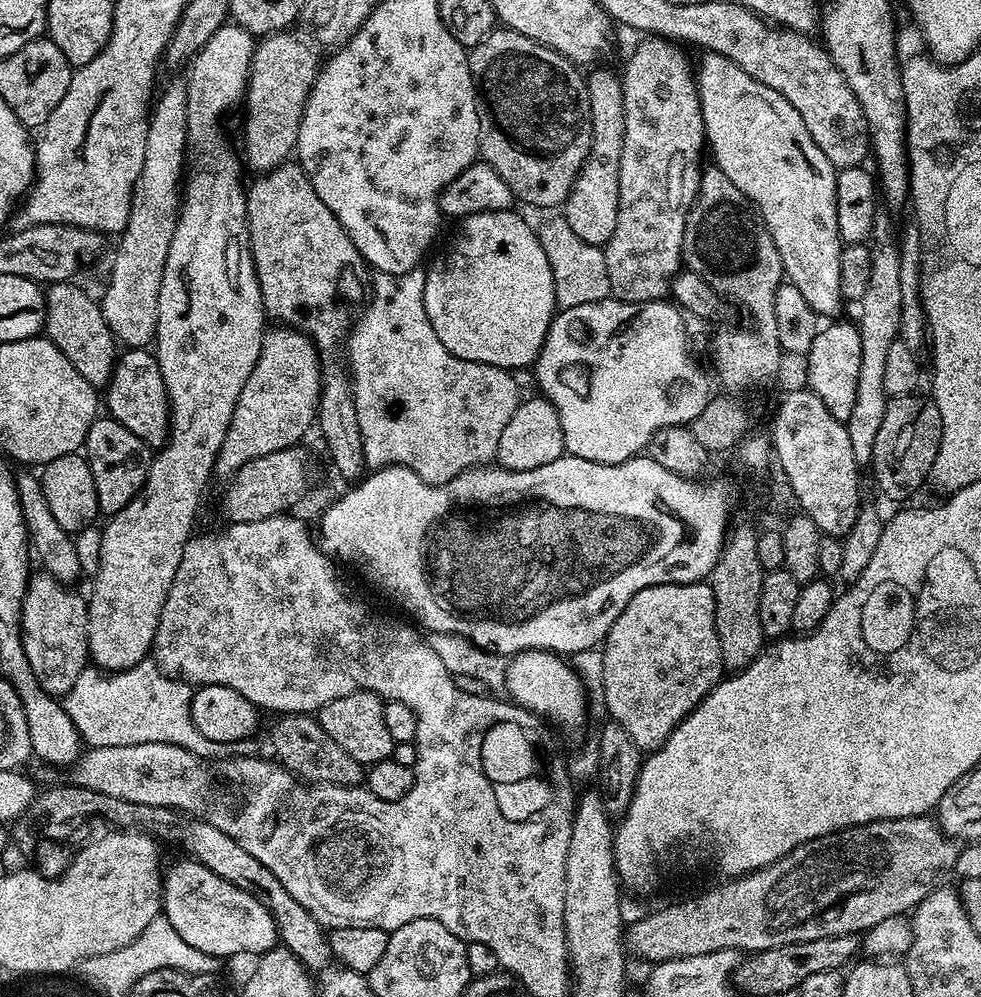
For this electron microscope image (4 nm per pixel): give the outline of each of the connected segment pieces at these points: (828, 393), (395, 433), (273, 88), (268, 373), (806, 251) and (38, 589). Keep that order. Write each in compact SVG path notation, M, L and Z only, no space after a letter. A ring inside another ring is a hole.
M844 318L837 319L817 331L814 343L810 345L806 357L808 363L808 381L806 387L809 392L818 394L822 398L826 410L834 414L834 418L848 421L853 413L854 398L857 397L859 366L862 363L862 347L859 330L855 323L847 324Z
M419 267L411 268L406 274L398 274L397 276L389 272L376 272L371 277L370 299L363 311L359 313L358 319L353 323L352 330L348 334L347 352L346 368L352 381L352 397L354 398L354 410L358 414L358 430L362 434L362 454L364 455L365 469L406 467L414 470L414 474L418 474L418 478L422 478L428 484L445 484L458 478L458 474L462 474L466 470L479 468L495 461L498 442L502 439L502 430L506 430L506 422L510 422L510 414L514 414L514 410L520 405L522 399L520 388L516 385L515 378L512 377L515 375L507 368L458 358L454 354L450 354L450 350L446 350L446 346L442 346L438 334L434 334L434 326L430 326L430 318L426 318L424 272ZM428 416L440 416L440 424L428 424Z
M292 30L273 32L263 37L252 55L252 74L248 78L244 112L243 159L256 174L270 172L285 163L295 153L298 126L317 74L322 67L322 56L311 43L299 40Z
M287 326L272 327L265 331L258 362L254 370L250 370L242 394L238 394L226 438L222 438L222 450L216 459L217 477L230 478L254 458L299 445L308 427L317 423L322 383L320 351L305 332Z
M705 51L701 56L704 57L701 58L700 64L698 60L698 67L695 69L696 89L704 119L704 136L707 147L710 149L710 156L716 159L713 160L715 167L720 168L722 174L726 174L726 178L730 178L730 182L734 182L734 186L738 186L738 190L742 190L742 194L746 194L746 198L750 198L750 202L756 207L761 220L764 221L766 230L770 230L770 238L774 238L774 246L778 246L778 258L782 258L787 283L793 284L802 293L802 298L806 298L809 306L816 311L817 317L839 317L841 315L840 304L845 303L845 298L840 293L840 275L838 274L838 258L842 247L842 241L838 234L838 208L836 206L838 169L830 162L830 158L826 158L826 154L822 154L822 150L818 150L818 142L814 142L814 138L810 138L810 130L806 130L806 122L802 122L802 114L798 114L798 110L794 110L794 106L790 106L790 102L786 102L786 98L782 94L778 94L777 90L772 90L769 86L764 86L762 82L752 78L742 70L742 67L735 65L730 58L723 57L722 54Z
M40 570L29 575L26 594L20 611L20 630L24 638L24 649L26 658L34 670L34 678L46 690L48 695L57 698L64 697L67 692L78 682L78 674L89 667L90 657L88 655L88 601L82 595L79 596L75 587L58 582L49 572Z

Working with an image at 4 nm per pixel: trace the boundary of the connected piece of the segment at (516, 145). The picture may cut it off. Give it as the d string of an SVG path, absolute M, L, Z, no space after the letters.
M503 26L497 27L485 40L478 42L476 48L471 49L468 65L472 71L472 81L476 87L476 99L480 106L480 156L483 163L494 166L494 170L498 170L502 182L506 182L506 186L510 186L513 197L519 203L521 200L522 203L533 204L536 208L552 208L555 204L556 207L563 205L590 154L592 119L590 118L590 98L588 97L585 73L562 54L542 46L534 38L526 38L526 34L518 34L513 28Z

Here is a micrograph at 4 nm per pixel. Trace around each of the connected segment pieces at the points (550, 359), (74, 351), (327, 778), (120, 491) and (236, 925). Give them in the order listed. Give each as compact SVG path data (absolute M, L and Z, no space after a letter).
M609 298L590 302L586 306L574 306L557 311L556 315L552 317L552 325L536 359L534 373L536 372L536 384L541 388L537 389L545 400L551 402L554 410L558 410L558 418L562 422L564 431L564 450L567 455L586 458L590 462L599 464L621 464L632 456L641 455L654 438L654 434L658 434L658 430L679 424L691 425L692 420L698 418L698 414L702 414L702 410L706 410L710 399L708 376L700 369L699 362L692 357L692 348L688 345L688 332L684 329L684 320L686 321L685 313L675 303L669 302L667 299L631 304L625 300Z
M76 282L47 285L44 297L44 332L72 365L90 382L93 388L100 390L107 385L116 368L118 359L118 341L113 336L110 326L100 309L99 299L91 296L84 288L79 288Z
M285 712L275 717L272 724L272 748L276 751L275 759L281 768L291 772L298 780L306 784L329 784L337 790L352 790L365 783L366 768L346 754L326 730L322 730L315 715L302 712Z
M97 418L90 426L84 439L83 455L94 474L94 490L98 494L98 506L101 513L111 514L122 510L144 488L148 477L150 449L126 426L111 418Z
M183 858L177 864L167 865L162 876L162 915L179 937L204 955L219 958L240 956L245 952L251 958L259 958L277 947L276 923L246 890L238 890L226 878L214 874L205 864Z

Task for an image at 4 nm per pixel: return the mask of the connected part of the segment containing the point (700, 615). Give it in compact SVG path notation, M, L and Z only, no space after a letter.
M701 582L699 584L659 584L658 586L646 586L646 590L638 590L630 602L626 602L626 610L614 618L610 630L604 635L602 641L603 681L605 682L605 706L607 715L630 734L634 746L640 748L641 753L655 752L674 734L674 730L687 718L697 706L712 693L713 688L720 683L725 675L726 669L722 662L722 650L718 646L718 630L716 629L716 607L714 606L714 590L711 583Z

